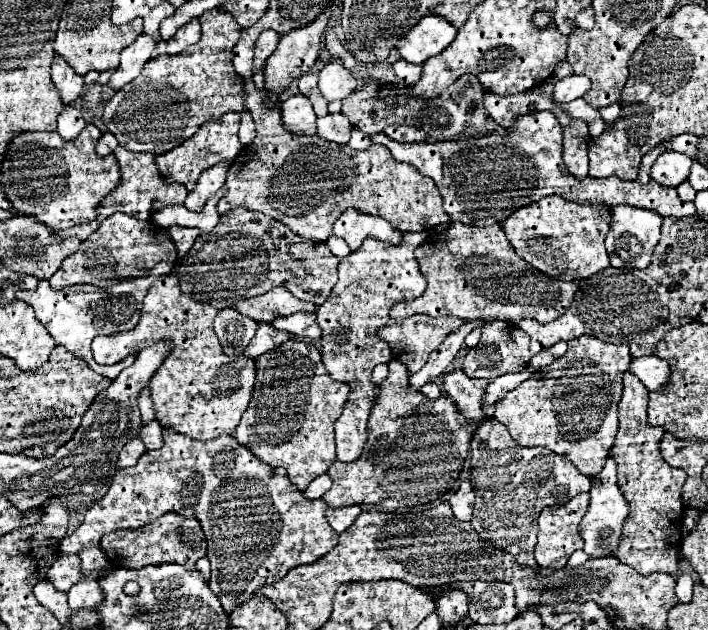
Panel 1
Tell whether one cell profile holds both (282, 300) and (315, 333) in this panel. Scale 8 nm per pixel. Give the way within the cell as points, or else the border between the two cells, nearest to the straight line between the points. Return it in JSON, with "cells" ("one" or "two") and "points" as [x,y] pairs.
{"cells":"two","points":[[271,323],[276,317],[283,317],[302,311],[315,312]]}

